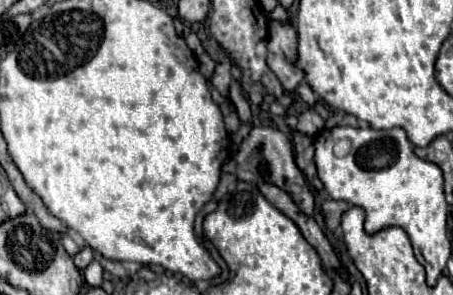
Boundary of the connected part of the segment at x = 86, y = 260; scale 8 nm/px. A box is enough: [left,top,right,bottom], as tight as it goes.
[73,247,93,269]

